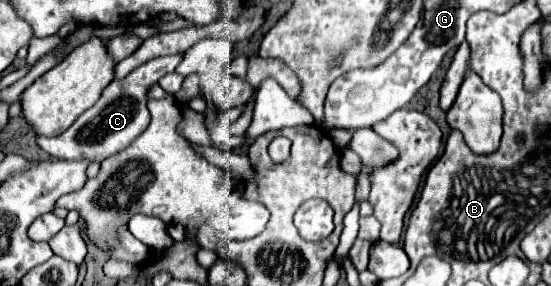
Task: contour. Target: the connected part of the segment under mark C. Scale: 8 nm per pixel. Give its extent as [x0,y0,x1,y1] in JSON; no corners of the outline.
[36,54,182,162]

